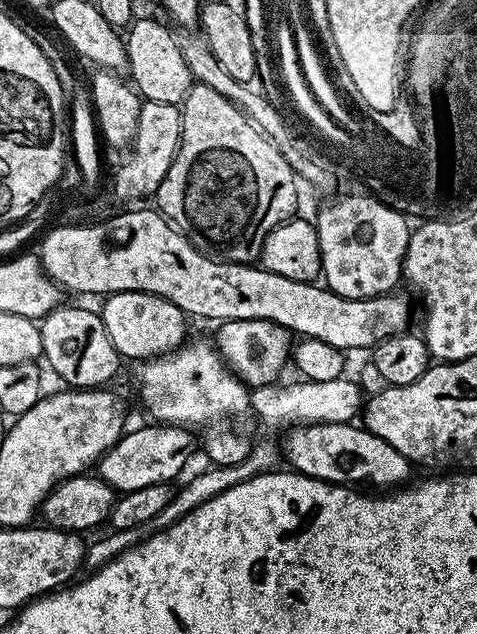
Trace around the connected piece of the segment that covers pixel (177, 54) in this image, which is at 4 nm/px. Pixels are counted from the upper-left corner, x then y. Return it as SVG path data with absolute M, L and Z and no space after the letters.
M137 17L126 30L127 73L132 74L131 85L138 91L141 99L180 106L192 89L194 79L180 51L177 35L172 35L162 23L155 22L152 18L139 18Z

